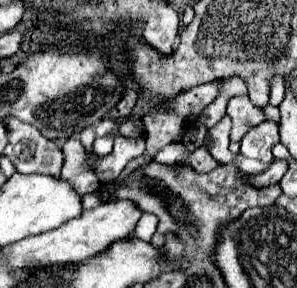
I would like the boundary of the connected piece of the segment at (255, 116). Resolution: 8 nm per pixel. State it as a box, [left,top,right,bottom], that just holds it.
[228,96,264,142]

